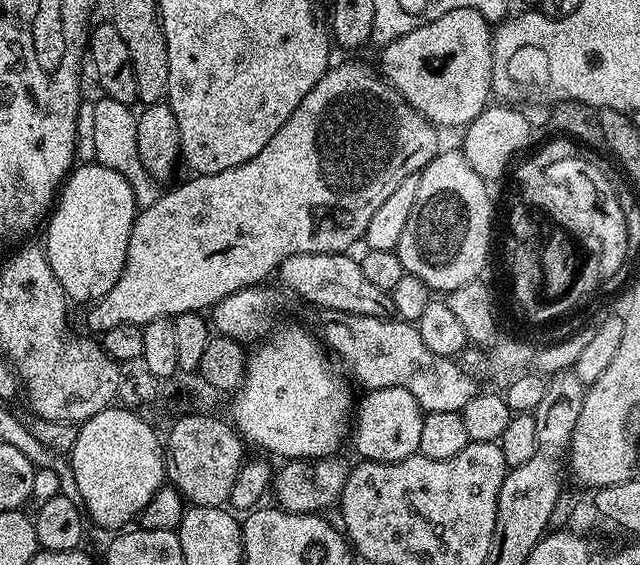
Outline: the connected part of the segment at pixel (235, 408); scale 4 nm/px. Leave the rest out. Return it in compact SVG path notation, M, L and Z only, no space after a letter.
M277 327L253 348L255 351L251 350L246 356L246 373L231 398L234 399L230 403L229 415L232 426L250 447L267 451L262 452L267 456L279 455L282 461L337 456L338 446L345 439L347 442L352 427L352 412L356 407L356 395L350 392L351 384L334 372L335 364L315 332L313 335L302 327Z

